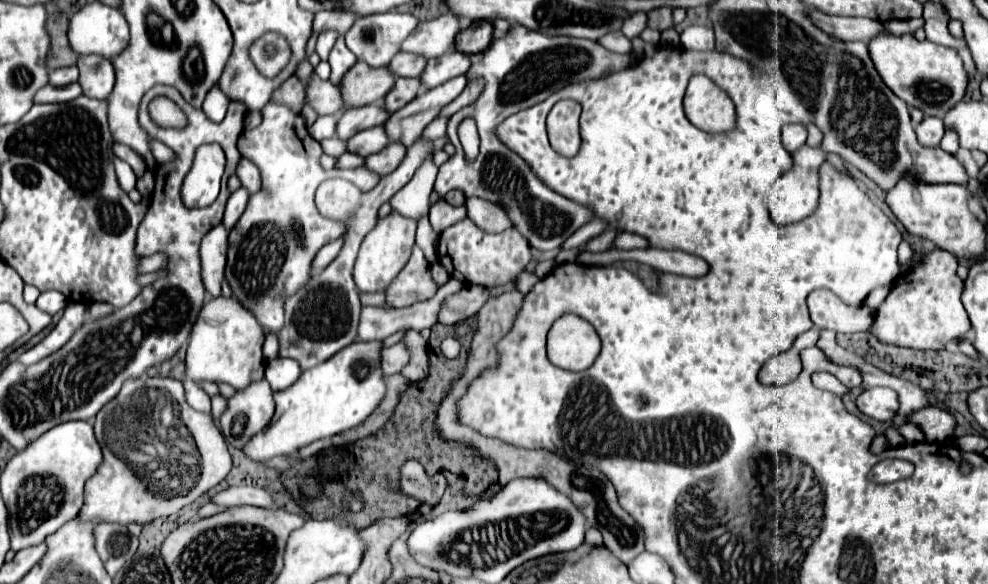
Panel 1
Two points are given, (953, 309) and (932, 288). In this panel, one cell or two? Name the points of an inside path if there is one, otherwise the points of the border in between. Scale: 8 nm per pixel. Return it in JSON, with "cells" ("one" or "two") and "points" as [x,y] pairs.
{"cells":"one","points":[[944,297]]}

